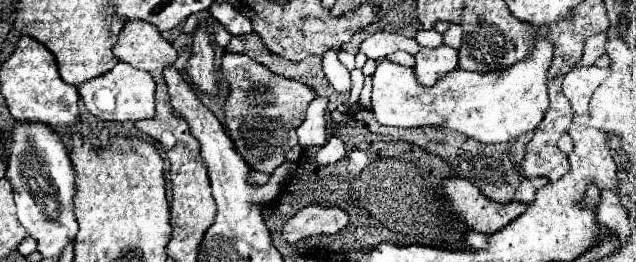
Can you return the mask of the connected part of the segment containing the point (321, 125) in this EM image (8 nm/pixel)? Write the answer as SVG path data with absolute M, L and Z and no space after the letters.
M316 96L310 106L308 106L308 114L306 120L296 128L298 134L298 144L302 148L306 146L324 146L326 144L326 116L328 116L328 98L324 96Z

